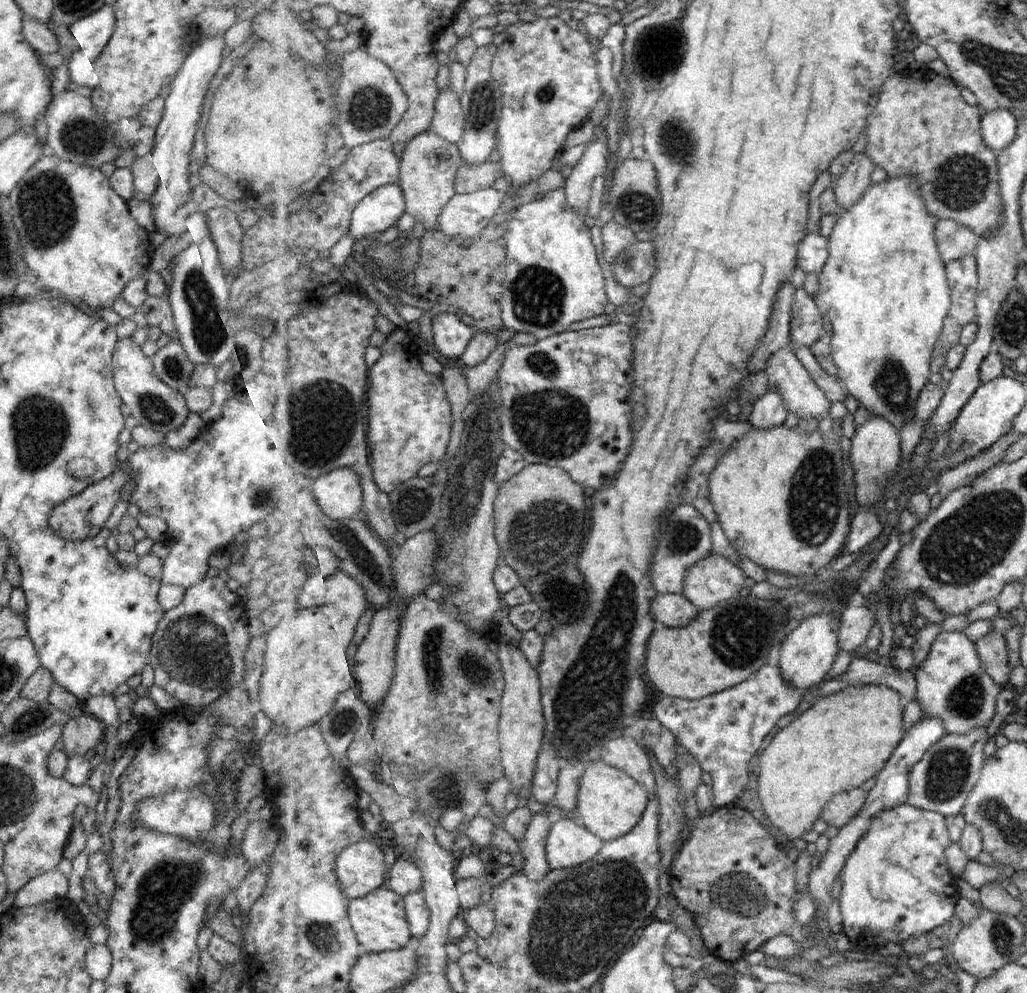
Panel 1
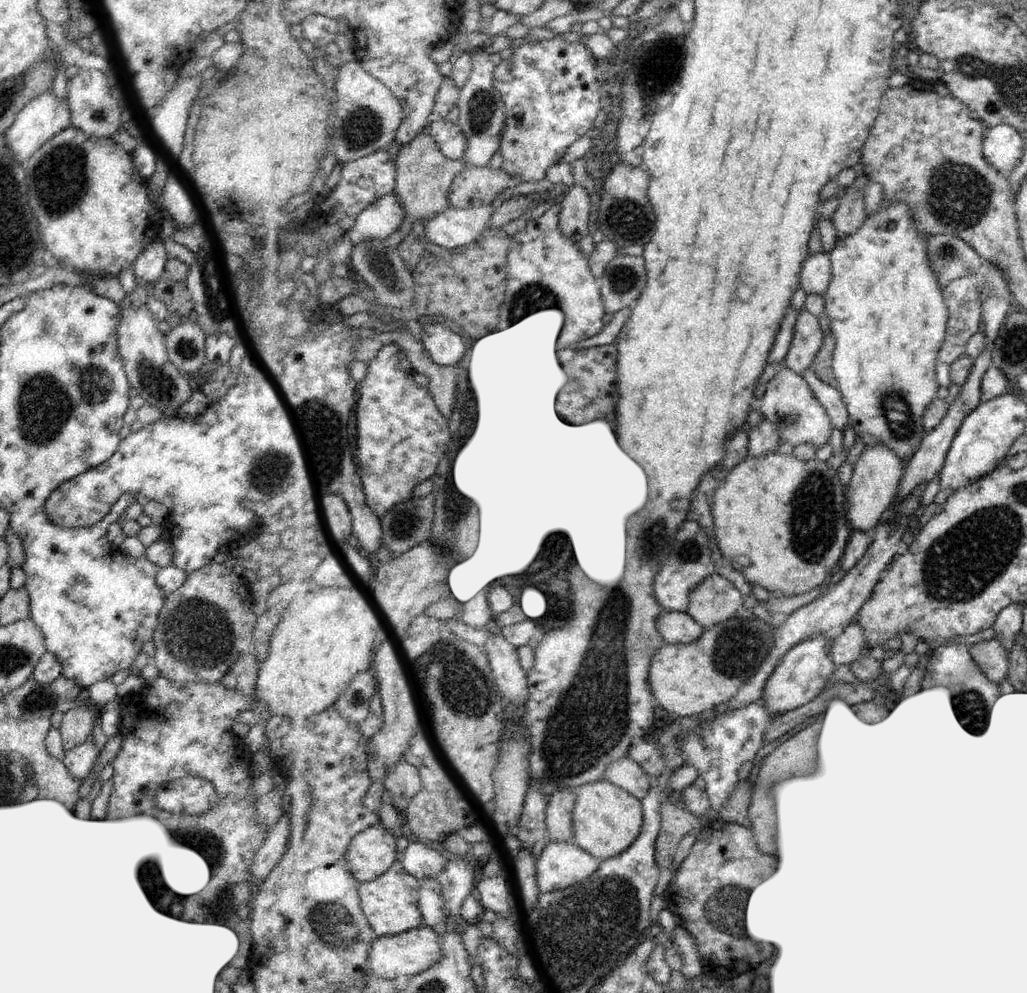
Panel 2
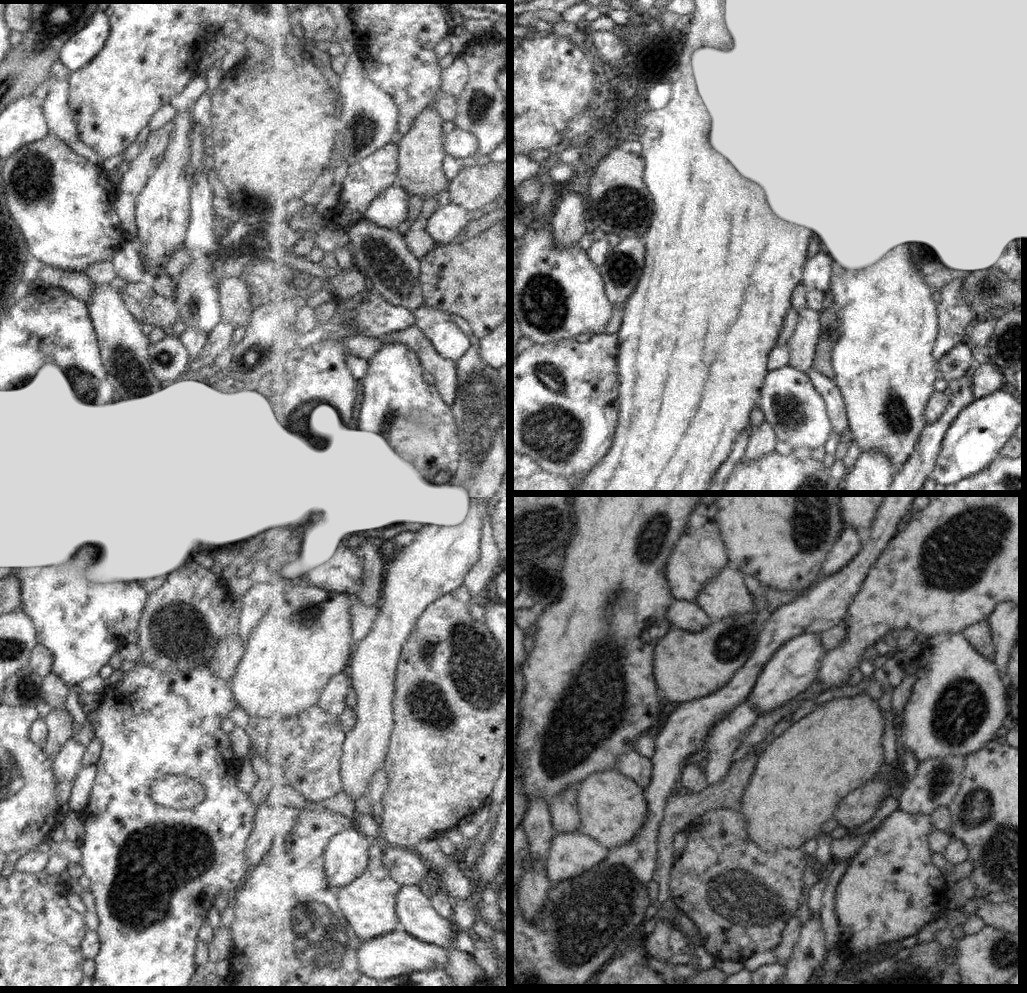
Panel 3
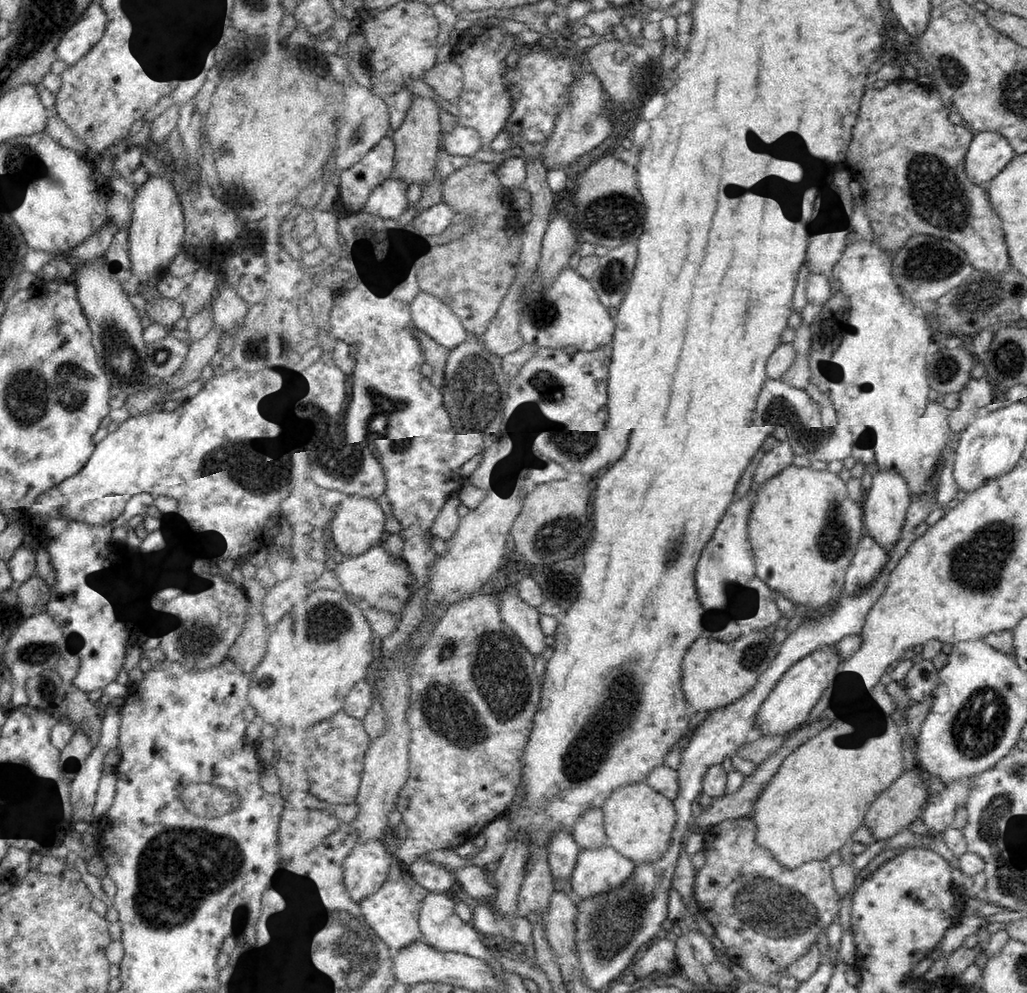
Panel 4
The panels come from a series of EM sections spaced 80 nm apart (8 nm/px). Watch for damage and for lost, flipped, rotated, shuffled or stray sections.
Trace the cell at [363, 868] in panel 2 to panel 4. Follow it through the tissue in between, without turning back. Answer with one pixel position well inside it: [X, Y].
[366, 869]

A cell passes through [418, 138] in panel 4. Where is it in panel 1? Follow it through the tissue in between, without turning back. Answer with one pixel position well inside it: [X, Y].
[429, 165]

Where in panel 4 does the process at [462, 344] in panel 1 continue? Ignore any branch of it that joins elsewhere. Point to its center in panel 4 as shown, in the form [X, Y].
[432, 315]

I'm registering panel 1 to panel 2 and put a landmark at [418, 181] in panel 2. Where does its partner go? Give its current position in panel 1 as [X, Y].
[422, 166]

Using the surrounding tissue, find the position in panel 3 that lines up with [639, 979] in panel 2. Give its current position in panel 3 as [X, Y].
[643, 964]

